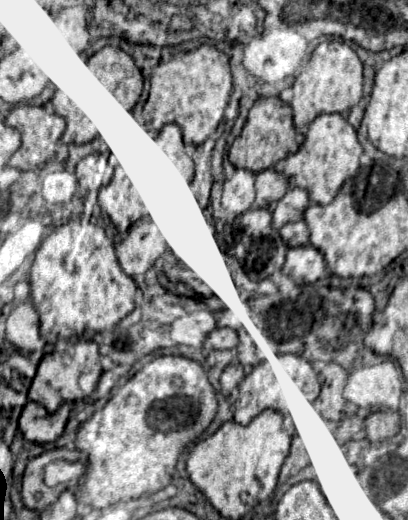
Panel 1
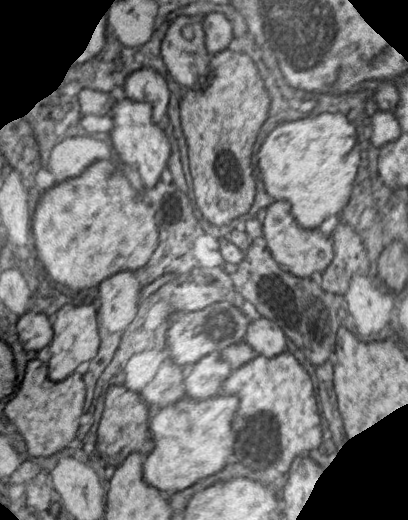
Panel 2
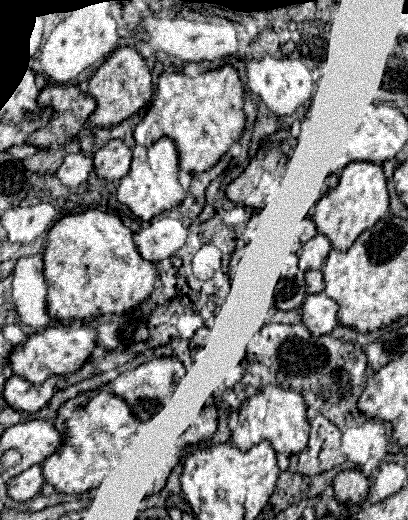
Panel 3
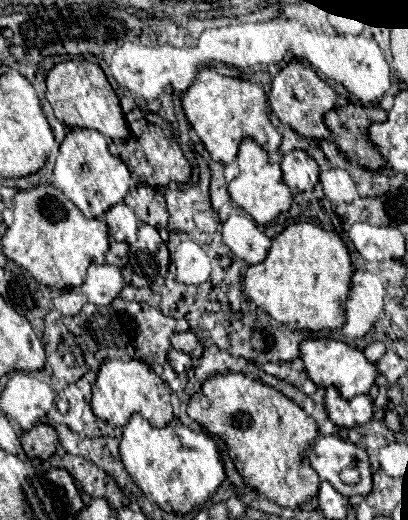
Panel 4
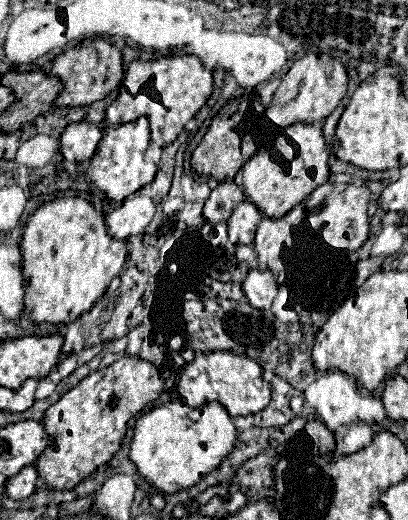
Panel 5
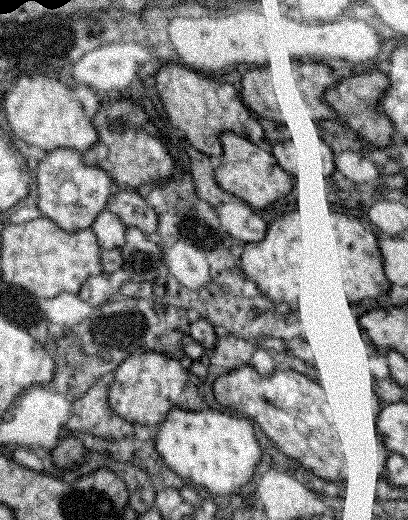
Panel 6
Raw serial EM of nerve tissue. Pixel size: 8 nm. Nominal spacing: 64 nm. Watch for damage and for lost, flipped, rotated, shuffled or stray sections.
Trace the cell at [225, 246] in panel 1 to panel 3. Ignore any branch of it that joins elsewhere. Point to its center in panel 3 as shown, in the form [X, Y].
[284, 284]

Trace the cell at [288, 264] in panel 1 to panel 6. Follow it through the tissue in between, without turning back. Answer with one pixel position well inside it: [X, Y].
[94, 291]

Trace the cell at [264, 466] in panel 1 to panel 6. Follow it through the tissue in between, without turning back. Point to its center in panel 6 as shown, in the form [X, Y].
[217, 450]

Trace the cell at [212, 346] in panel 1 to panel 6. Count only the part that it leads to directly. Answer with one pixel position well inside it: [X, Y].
[201, 331]

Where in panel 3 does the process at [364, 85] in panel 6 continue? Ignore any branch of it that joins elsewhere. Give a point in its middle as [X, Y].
[71, 109]

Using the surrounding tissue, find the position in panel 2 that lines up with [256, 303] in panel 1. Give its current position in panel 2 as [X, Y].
[245, 287]

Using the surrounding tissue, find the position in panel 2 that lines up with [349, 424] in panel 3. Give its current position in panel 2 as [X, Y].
[347, 315]

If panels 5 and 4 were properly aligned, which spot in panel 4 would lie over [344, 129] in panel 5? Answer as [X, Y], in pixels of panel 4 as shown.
[44, 133]

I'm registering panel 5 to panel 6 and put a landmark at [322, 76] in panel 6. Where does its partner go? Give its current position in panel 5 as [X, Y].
[60, 61]

